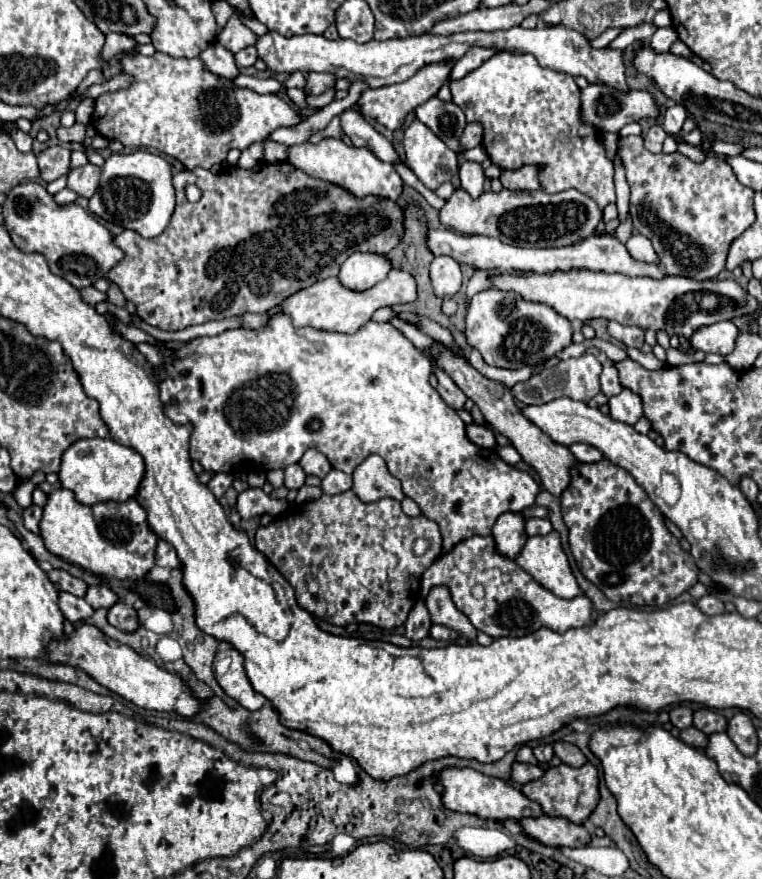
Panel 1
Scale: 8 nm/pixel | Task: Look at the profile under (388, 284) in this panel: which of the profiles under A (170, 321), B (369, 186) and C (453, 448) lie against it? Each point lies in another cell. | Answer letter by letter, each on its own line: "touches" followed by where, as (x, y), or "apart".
A: touches (305, 287)
B: apart
C: touches (322, 330)

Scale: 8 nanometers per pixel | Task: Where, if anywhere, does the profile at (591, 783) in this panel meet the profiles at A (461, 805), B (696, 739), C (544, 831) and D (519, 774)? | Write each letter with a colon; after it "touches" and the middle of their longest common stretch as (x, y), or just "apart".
A: touches (531, 799)
B: apart
C: touches (563, 817)
D: touches (532, 779)

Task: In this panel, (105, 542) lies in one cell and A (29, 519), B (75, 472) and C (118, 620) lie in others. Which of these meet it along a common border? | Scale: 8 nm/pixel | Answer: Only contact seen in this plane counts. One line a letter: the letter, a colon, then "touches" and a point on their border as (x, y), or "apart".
A: touches (39, 519)
B: touches (93, 503)
C: apart

